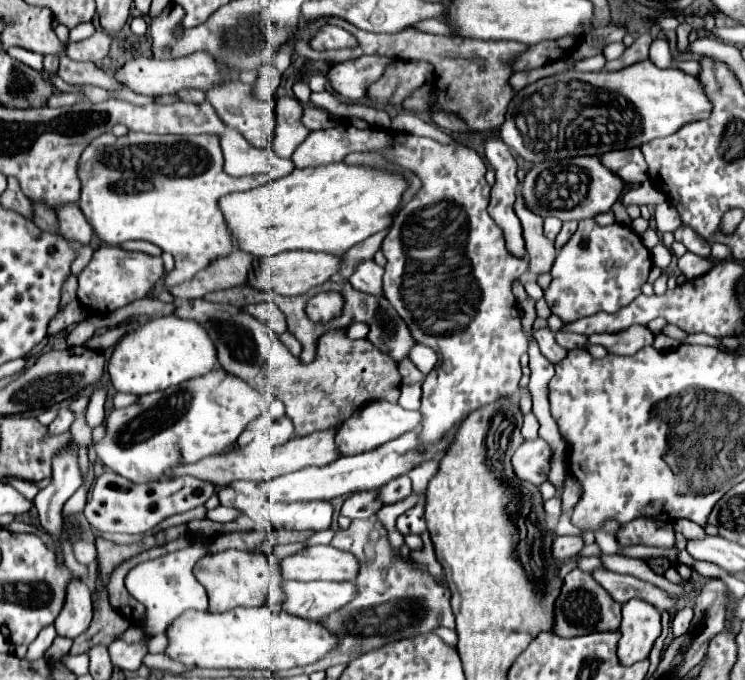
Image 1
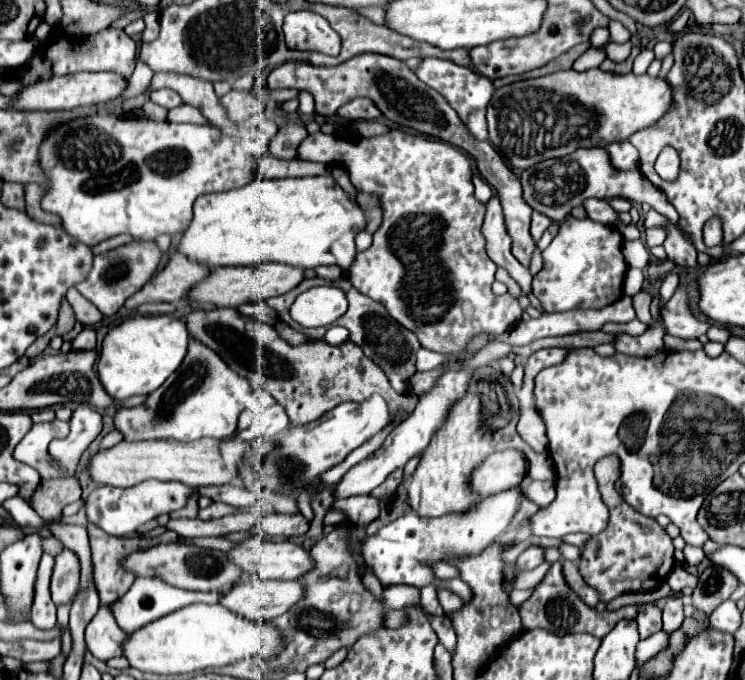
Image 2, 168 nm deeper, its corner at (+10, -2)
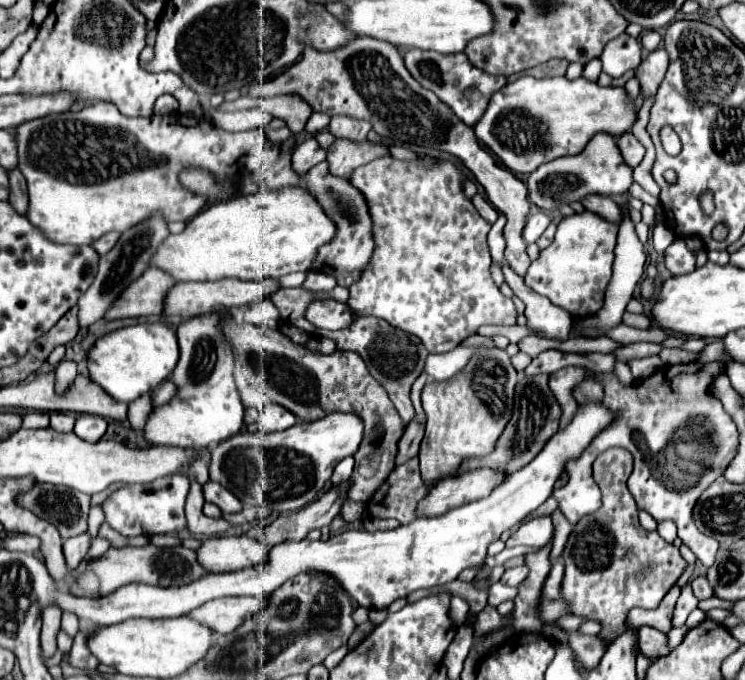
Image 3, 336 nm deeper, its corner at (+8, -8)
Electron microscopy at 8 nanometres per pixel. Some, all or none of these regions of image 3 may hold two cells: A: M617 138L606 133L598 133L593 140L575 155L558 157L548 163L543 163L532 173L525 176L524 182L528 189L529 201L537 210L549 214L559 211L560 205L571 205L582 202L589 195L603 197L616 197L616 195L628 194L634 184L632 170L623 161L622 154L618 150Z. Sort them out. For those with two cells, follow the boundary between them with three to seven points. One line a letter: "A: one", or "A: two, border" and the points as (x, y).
A: one

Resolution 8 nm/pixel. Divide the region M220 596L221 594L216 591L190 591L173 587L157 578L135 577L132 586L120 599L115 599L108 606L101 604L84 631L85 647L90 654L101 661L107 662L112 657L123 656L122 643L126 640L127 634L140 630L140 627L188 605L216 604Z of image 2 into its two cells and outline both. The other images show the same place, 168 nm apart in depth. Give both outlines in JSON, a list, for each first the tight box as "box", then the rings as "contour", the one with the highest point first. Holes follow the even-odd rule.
[{"box":[107,576,221,634],"contour":[[[142,576],[135,577],[132,586],[127,589],[127,593],[120,599],[115,599],[107,608],[110,609],[118,627],[126,634],[130,634],[140,630],[140,627],[144,627],[144,625],[169,615],[177,611],[177,609],[183,609],[188,605],[216,604],[219,602],[220,596],[221,594],[216,591],[179,589],[179,587],[173,587],[160,579]]]},{"box":[84,604,126,662],"contour":[[[101,604],[84,631],[85,647],[96,659],[107,662],[112,657],[123,656],[122,643],[126,636],[116,624],[110,609]]]}]

